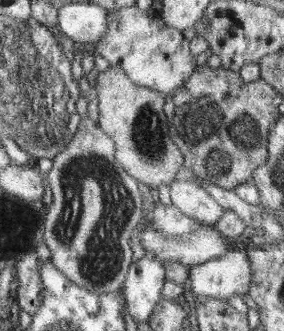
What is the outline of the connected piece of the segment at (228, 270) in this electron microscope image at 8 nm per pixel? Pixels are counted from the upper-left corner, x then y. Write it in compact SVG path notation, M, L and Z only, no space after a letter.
M239 246L234 251L228 251L225 255L214 258L207 263L186 267L185 275L190 277L194 295L227 301L234 297L234 295L238 295L242 298L250 292L252 271L249 256L244 250L244 247Z

